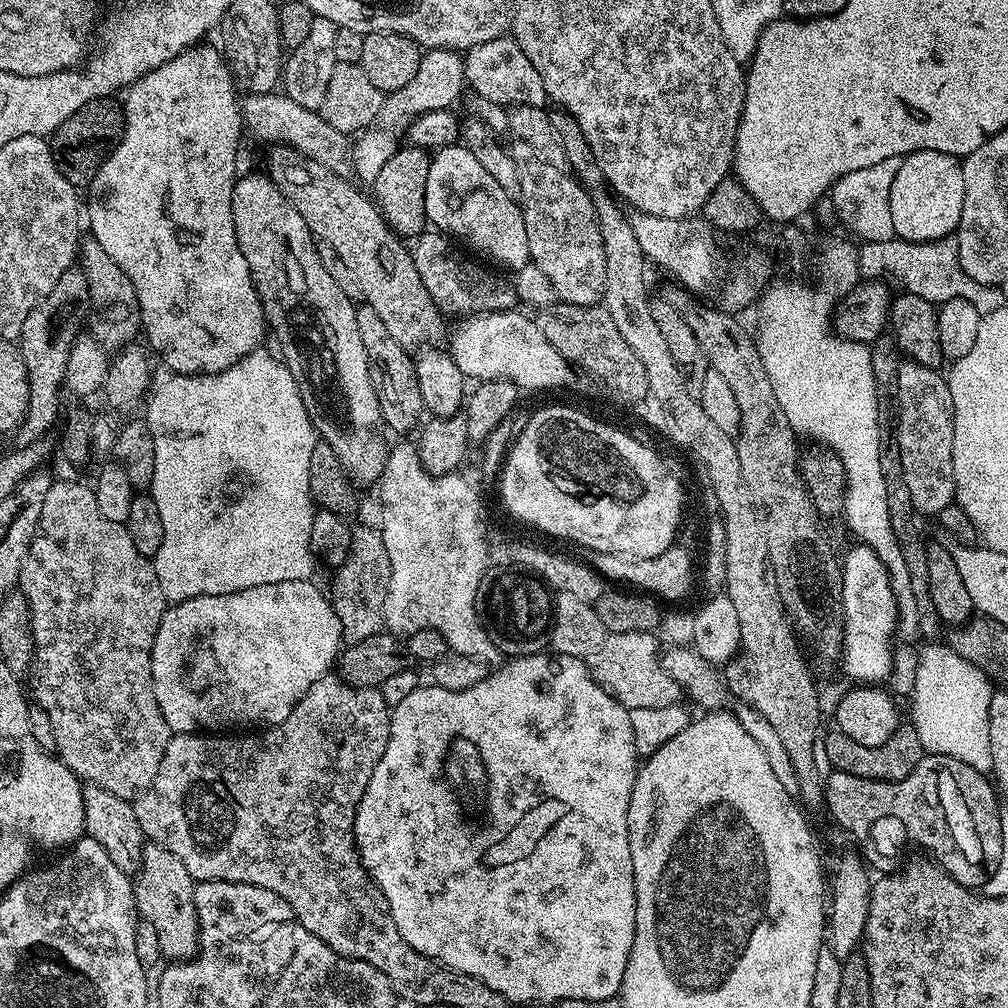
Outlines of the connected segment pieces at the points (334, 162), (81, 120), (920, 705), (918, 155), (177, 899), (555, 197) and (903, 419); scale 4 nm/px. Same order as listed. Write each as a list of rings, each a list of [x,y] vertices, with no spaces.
[[[264,92],[247,93],[241,99],[241,112],[245,133],[254,139],[265,144],[290,145],[317,167],[326,168],[342,177],[353,171],[351,139],[322,119],[319,111],[298,105],[282,92]]]
[[[101,98],[86,102],[82,110],[74,110],[62,126],[58,126],[50,137],[52,153],[56,159],[58,170],[78,190],[87,189],[92,179],[98,174],[102,162],[116,147],[120,139],[124,137],[124,110],[115,99]]]
[[[944,642],[926,645],[920,657],[916,657],[912,646],[900,647],[892,654],[890,688],[897,697],[912,692],[910,723],[918,730],[925,753],[958,758],[958,762],[966,762],[974,770],[991,773],[990,702],[994,684],[989,673],[962,658]]]
[[[918,150],[901,159],[894,186],[890,186],[890,218],[894,218],[897,237],[911,243],[930,243],[955,233],[962,218],[964,197],[960,166],[957,157],[938,150]]]
[[[155,842],[145,843],[140,859],[140,870],[135,873],[132,889],[136,895],[136,910],[139,919],[148,920],[158,934],[158,946],[162,946],[162,957],[168,962],[183,962],[192,959],[200,946],[200,927],[198,926],[198,910],[194,902],[197,881],[192,879],[190,870],[182,866],[182,858],[170,854],[166,846]]]
[[[513,139],[511,143],[507,145],[508,153],[521,172],[518,202],[526,224],[531,263],[546,274],[555,297],[561,303],[599,303],[605,290],[606,256],[592,199],[573,175],[544,162],[528,142]]]
[[[905,359],[898,370],[899,400],[898,444],[901,447],[902,468],[905,471],[906,484],[910,488],[910,497],[921,517],[939,517],[946,506],[953,503],[956,498],[956,479],[954,478],[954,406],[950,398],[947,379],[937,369],[923,368],[913,360]]]

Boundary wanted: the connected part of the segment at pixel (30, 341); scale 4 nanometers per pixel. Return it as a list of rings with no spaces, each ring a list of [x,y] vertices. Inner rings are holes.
[[[76,266],[62,274],[54,290],[50,290],[50,294],[46,294],[46,298],[38,302],[38,306],[34,306],[30,314],[26,314],[26,322],[22,322],[18,343],[30,382],[30,406],[26,406],[26,418],[14,433],[17,445],[23,446],[45,439],[49,435],[48,431],[61,419],[60,388],[62,392],[66,384],[66,362],[70,362],[70,350],[88,319],[87,278]]]

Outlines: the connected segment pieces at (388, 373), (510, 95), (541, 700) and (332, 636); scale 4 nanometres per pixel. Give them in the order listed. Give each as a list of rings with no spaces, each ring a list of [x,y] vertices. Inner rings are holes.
[[[361,303],[356,309],[356,318],[362,346],[366,346],[368,365],[373,370],[379,369],[379,364],[384,367],[384,373],[381,376],[379,373],[378,376],[378,402],[383,427],[385,429],[393,428],[396,432],[408,432],[412,427],[415,429],[421,423],[420,416],[423,417],[425,411],[422,390],[418,390],[416,368],[409,349],[394,342],[390,330],[386,330],[382,317],[374,310],[374,306]]]
[[[505,34],[482,46],[474,46],[463,53],[464,79],[469,89],[473,88],[484,100],[492,104],[519,106],[525,104],[531,108],[544,108],[548,95],[542,82],[542,74],[534,70],[534,62],[522,54],[522,46],[511,35]]]
[[[537,654],[537,655],[534,655],[534,656],[517,656],[517,657],[515,657],[515,658],[512,658],[512,659],[509,659],[509,660],[508,660],[508,661],[507,661],[507,663],[508,663],[508,665],[506,665],[506,666],[505,666],[505,668],[500,668],[500,669],[498,669],[498,670],[497,670],[497,672],[496,672],[496,669],[495,669],[495,670],[492,670],[492,671],[489,671],[489,673],[488,673],[488,675],[486,675],[486,676],[484,676],[484,677],[482,677],[482,679],[481,679],[481,680],[480,680],[480,681],[478,681],[478,682],[477,682],[477,684],[475,684],[475,685],[474,685],[474,686],[470,686],[470,690],[442,690],[442,689],[441,689],[441,688],[437,688],[437,687],[435,687],[435,686],[421,686],[421,687],[419,687],[419,688],[416,688],[416,689],[415,689],[415,690],[414,690],[414,694],[410,694],[410,695],[408,695],[408,696],[407,696],[407,698],[406,698],[406,699],[404,699],[404,701],[403,701],[403,702],[398,702],[398,703],[397,703],[397,704],[396,704],[396,705],[394,705],[394,707],[393,707],[393,708],[392,708],[392,709],[391,709],[391,712],[390,712],[390,715],[391,715],[391,718],[392,718],[392,721],[391,721],[391,722],[390,722],[390,738],[389,738],[389,739],[388,739],[388,741],[387,741],[387,742],[386,742],[386,750],[385,750],[385,751],[384,751],[384,753],[383,753],[383,754],[382,754],[382,762],[378,762],[378,766],[374,766],[374,774],[370,774],[370,782],[369,782],[369,783],[368,783],[368,785],[367,785],[367,786],[366,786],[366,790],[365,790],[365,791],[364,791],[364,793],[363,793],[363,794],[362,794],[362,798],[361,798],[361,799],[360,799],[360,801],[359,801],[359,802],[358,802],[358,806],[357,806],[357,807],[356,807],[356,817],[355,817],[355,818],[354,818],[354,830],[353,830],[353,831],[352,831],[352,833],[353,833],[353,834],[354,834],[354,838],[355,838],[355,839],[356,839],[356,852],[357,852],[357,854],[359,854],[359,855],[360,855],[360,864],[361,864],[361,865],[362,865],[362,866],[363,866],[363,867],[364,867],[364,870],[365,870],[365,872],[367,872],[367,873],[368,873],[368,875],[369,875],[369,876],[371,876],[371,877],[372,877],[372,879],[373,879],[373,880],[375,880],[375,882],[376,882],[376,884],[377,884],[377,885],[378,885],[378,887],[379,887],[379,888],[380,888],[380,889],[381,889],[381,890],[382,890],[382,894],[383,894],[383,895],[384,895],[384,897],[385,897],[385,898],[386,898],[386,902],[387,902],[387,903],[388,903],[388,909],[389,909],[389,910],[390,910],[390,914],[391,914],[391,915],[392,915],[392,917],[393,917],[393,918],[394,918],[394,926],[398,926],[398,934],[402,934],[402,938],[403,938],[403,939],[404,939],[404,940],[405,940],[405,942],[406,942],[406,943],[408,943],[408,944],[409,944],[409,946],[411,946],[411,948],[413,948],[413,949],[414,949],[414,950],[418,950],[418,951],[419,951],[419,952],[421,952],[421,954],[423,954],[423,956],[428,956],[428,957],[429,957],[429,958],[430,958],[430,959],[431,959],[431,960],[434,960],[434,961],[436,961],[436,963],[437,963],[437,964],[442,964],[442,965],[444,965],[444,967],[446,967],[446,968],[451,968],[451,969],[452,969],[452,971],[453,971],[453,972],[461,972],[461,973],[462,973],[462,974],[470,974],[470,975],[471,975],[471,976],[473,976],[473,977],[474,977],[474,978],[478,978],[478,979],[479,979],[479,980],[481,980],[481,981],[482,981],[482,982],[486,982],[486,986],[490,986],[490,990],[494,990],[494,991],[495,991],[495,992],[497,992],[497,993],[498,993],[498,994],[502,994],[502,995],[503,995],[503,996],[504,996],[504,998],[505,998],[505,1000],[507,1000],[507,1001],[509,1001],[509,1002],[511,1002],[511,1003],[512,1003],[512,1004],[513,1004],[513,1005],[516,1005],[516,1004],[552,1004],[552,1003],[553,1003],[553,1004],[552,1004],[552,1005],[555,1005],[555,1004],[556,1004],[556,1003],[557,1003],[557,1002],[559,1002],[559,1001],[562,1001],[562,1000],[569,1000],[569,999],[570,999],[570,998],[586,998],[586,999],[587,999],[587,1000],[611,1000],[611,999],[613,999],[613,997],[615,997],[615,996],[616,996],[616,995],[617,995],[617,993],[619,993],[619,990],[620,990],[620,987],[621,987],[621,986],[622,986],[622,978],[623,978],[623,977],[624,977],[624,975],[625,975],[625,974],[626,974],[626,962],[630,962],[630,950],[631,950],[631,949],[632,949],[632,947],[633,947],[633,946],[634,946],[634,934],[635,934],[635,933],[636,933],[636,887],[635,887],[635,886],[634,886],[634,862],[633,862],[633,861],[632,861],[632,855],[631,855],[631,854],[630,854],[630,842],[629,842],[629,841],[628,841],[628,811],[629,811],[629,810],[630,810],[630,794],[631,794],[631,793],[632,793],[632,791],[633,791],[633,790],[634,790],[634,782],[635,782],[635,781],[636,781],[636,773],[637,773],[637,771],[638,771],[638,757],[637,757],[637,755],[636,755],[636,751],[635,751],[635,750],[634,750],[634,730],[630,730],[630,711],[629,711],[629,709],[626,709],[626,708],[624,708],[624,707],[623,707],[623,706],[621,706],[621,704],[620,704],[620,703],[618,703],[618,702],[617,702],[617,700],[616,700],[616,699],[615,699],[615,698],[613,698],[613,696],[612,696],[612,695],[611,695],[611,694],[610,694],[610,693],[608,693],[608,692],[607,692],[607,691],[606,691],[606,690],[602,690],[602,686],[601,686],[601,685],[600,685],[600,684],[598,684],[598,683],[596,683],[596,681],[595,681],[595,680],[593,680],[593,679],[592,679],[592,676],[591,676],[591,674],[590,674],[590,673],[589,673],[589,672],[588,672],[588,665],[587,665],[587,663],[585,663],[585,661],[584,661],[584,660],[583,660],[583,659],[581,659],[581,657],[578,657],[578,656],[557,656],[557,655],[555,655],[555,654]]]
[[[291,580],[290,582],[274,582],[247,588],[234,594],[214,594],[213,596],[195,596],[189,600],[177,600],[165,607],[164,617],[154,634],[152,647],[152,689],[154,698],[158,698],[158,710],[162,710],[162,718],[166,718],[169,733],[200,732],[201,730],[232,730],[235,724],[256,724],[252,726],[271,726],[280,724],[294,710],[294,706],[329,671],[328,668],[337,663],[342,651],[342,626],[331,599],[315,588],[312,580]]]

